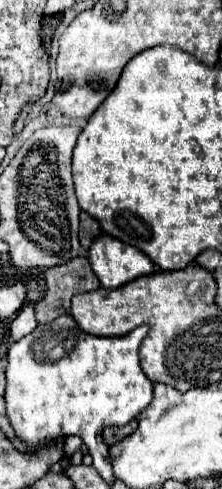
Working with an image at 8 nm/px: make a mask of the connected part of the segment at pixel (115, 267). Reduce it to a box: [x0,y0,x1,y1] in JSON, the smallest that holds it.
[87,234,155,288]

